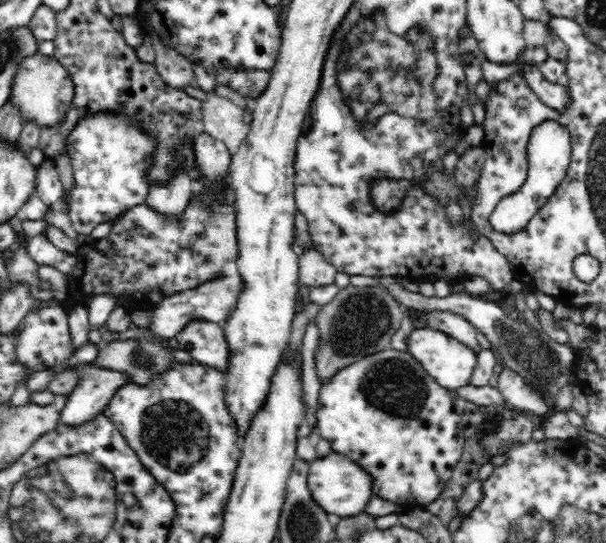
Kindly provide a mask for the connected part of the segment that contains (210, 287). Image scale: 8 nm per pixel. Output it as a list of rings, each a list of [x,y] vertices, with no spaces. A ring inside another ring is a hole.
[[[234,272],[211,283],[203,283],[195,289],[165,297],[159,303],[151,305],[152,319],[147,329],[154,337],[169,340],[182,331],[186,324],[192,320],[204,319],[212,324],[224,325],[229,313],[232,313],[242,289],[244,289],[244,283],[237,272]]]

